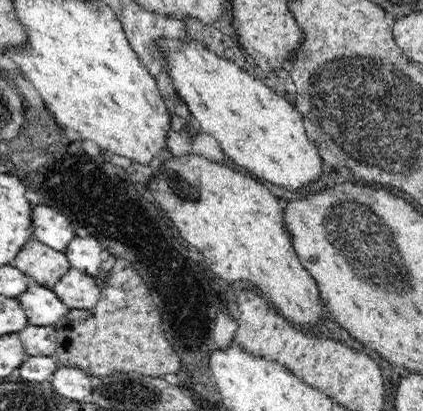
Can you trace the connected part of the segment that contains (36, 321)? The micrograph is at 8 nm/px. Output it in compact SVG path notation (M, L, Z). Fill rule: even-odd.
M30 278L25 293L16 299L28 314L29 323L37 327L53 326L70 310L52 289L39 285L33 278Z

